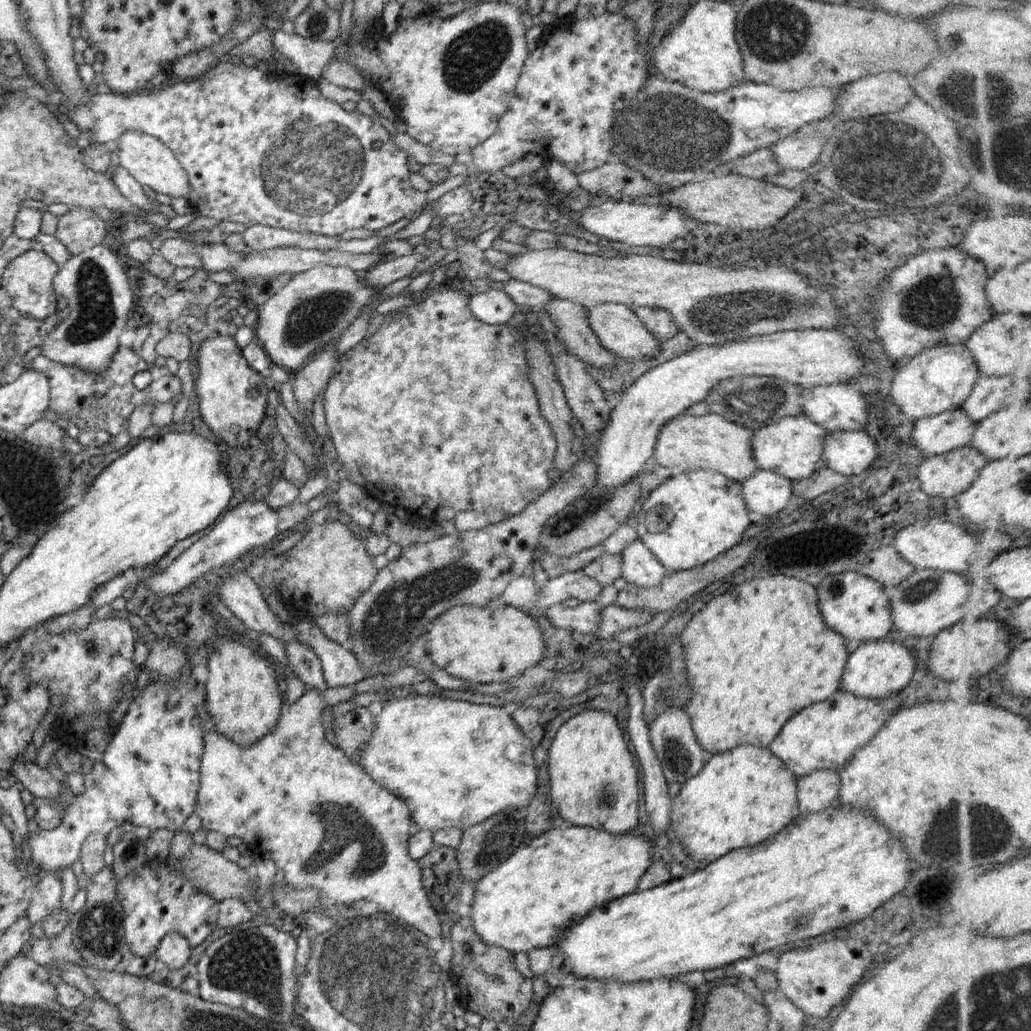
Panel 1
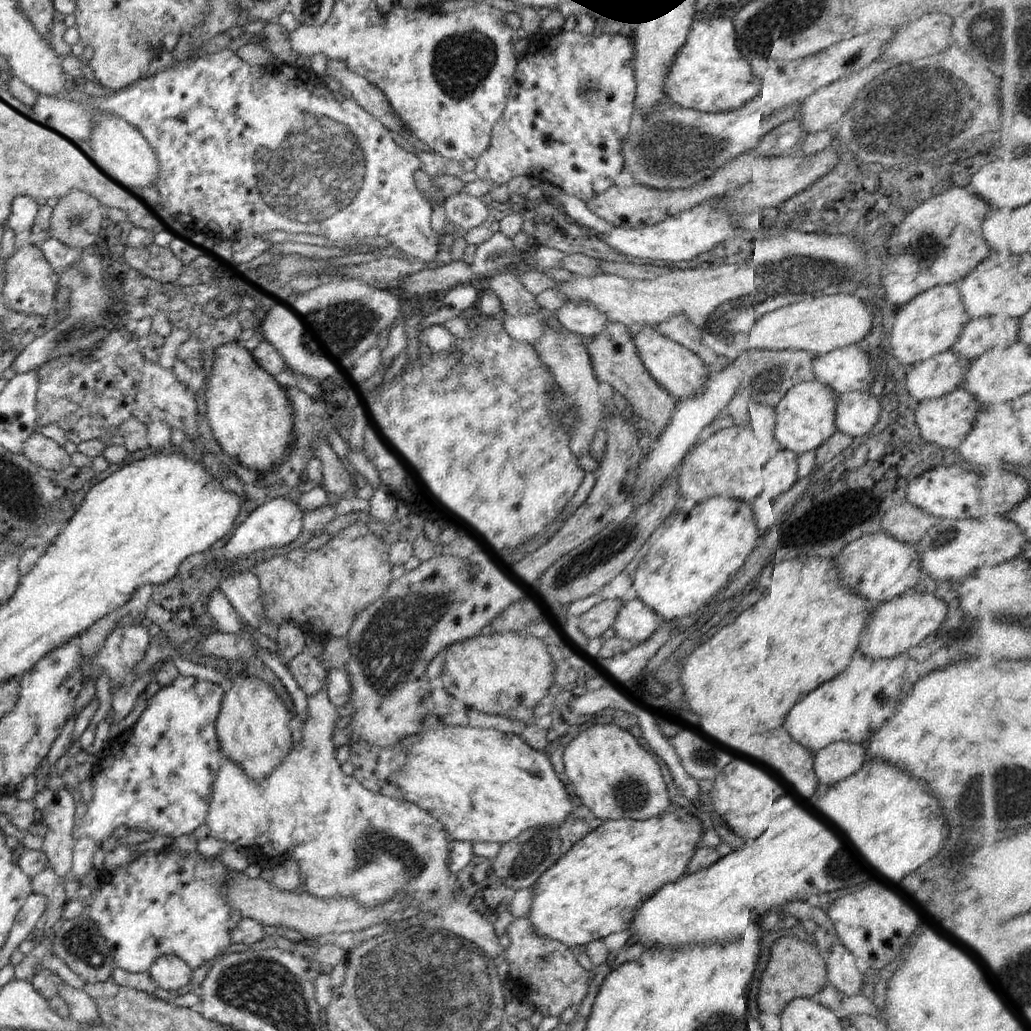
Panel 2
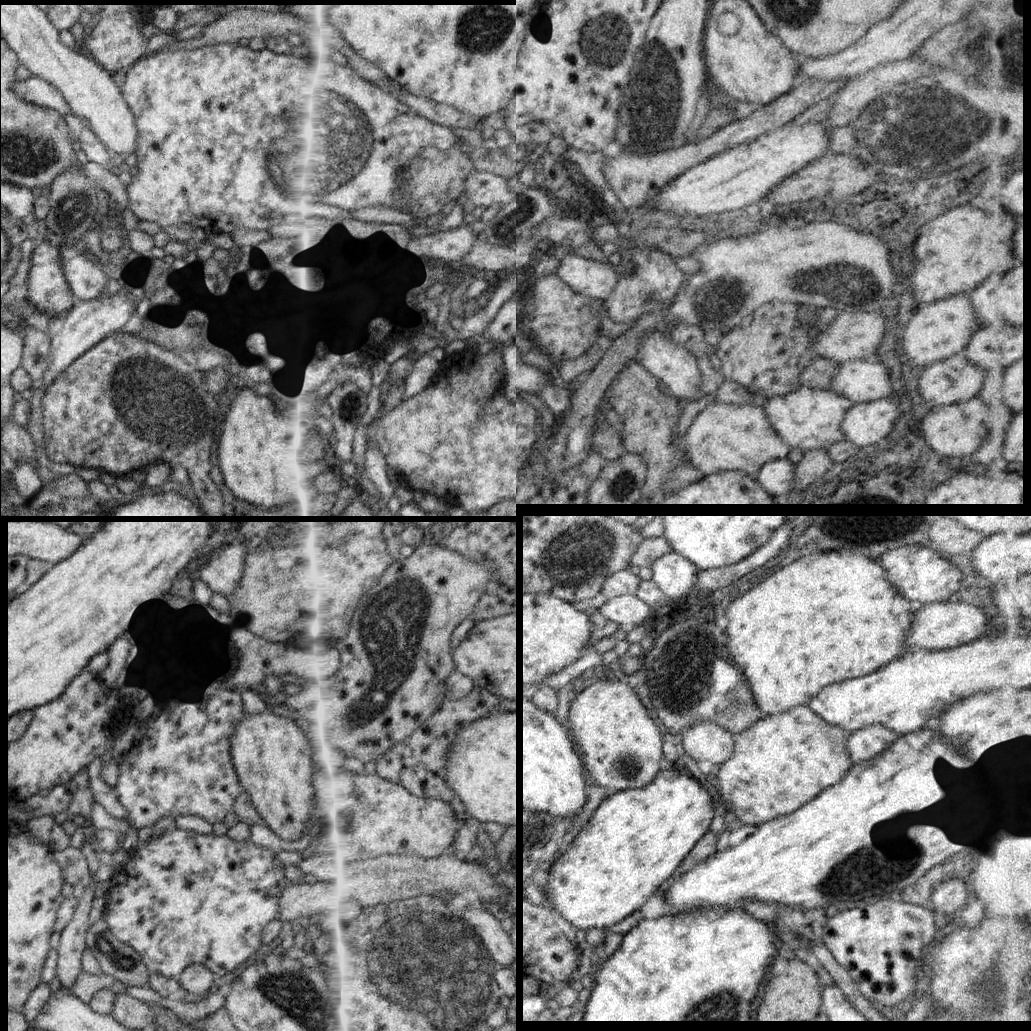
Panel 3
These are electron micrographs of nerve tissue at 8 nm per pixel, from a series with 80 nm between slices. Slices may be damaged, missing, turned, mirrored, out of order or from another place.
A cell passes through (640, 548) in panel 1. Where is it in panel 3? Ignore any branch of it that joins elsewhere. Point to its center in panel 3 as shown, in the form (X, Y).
(675, 577)

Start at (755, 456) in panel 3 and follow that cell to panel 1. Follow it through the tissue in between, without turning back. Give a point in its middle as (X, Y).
(717, 444)

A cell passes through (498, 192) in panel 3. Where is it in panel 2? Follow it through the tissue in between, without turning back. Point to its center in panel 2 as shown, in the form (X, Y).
(466, 211)

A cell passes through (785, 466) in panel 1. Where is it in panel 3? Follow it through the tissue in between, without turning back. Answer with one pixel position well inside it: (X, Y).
(809, 419)

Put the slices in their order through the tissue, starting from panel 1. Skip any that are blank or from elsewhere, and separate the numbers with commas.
1, 2, 3

